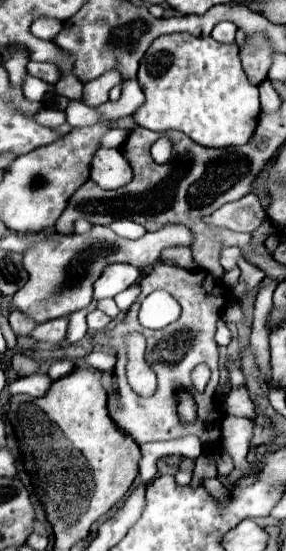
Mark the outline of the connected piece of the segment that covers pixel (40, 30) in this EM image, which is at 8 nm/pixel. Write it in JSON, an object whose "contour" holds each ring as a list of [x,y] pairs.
{"contour":[[[38,17],[32,21],[32,27],[30,27],[34,37],[46,39],[46,41],[56,37],[60,33],[60,29],[62,29],[62,23],[58,19],[52,19],[52,17]]]}

